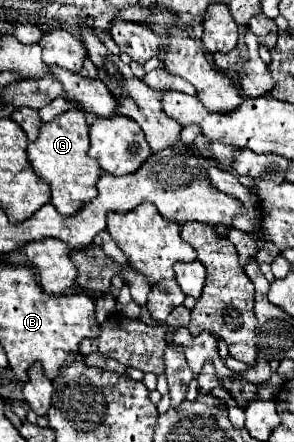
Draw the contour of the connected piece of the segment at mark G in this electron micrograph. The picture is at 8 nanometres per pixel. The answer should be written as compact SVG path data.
M72 107L58 115L50 123L42 123L40 135L34 143L28 143L28 161L36 175L46 179L52 189L50 203L62 213L72 215L80 209L82 201L92 201L96 197L96 179L102 169L98 161L88 157L88 119L82 109Z

